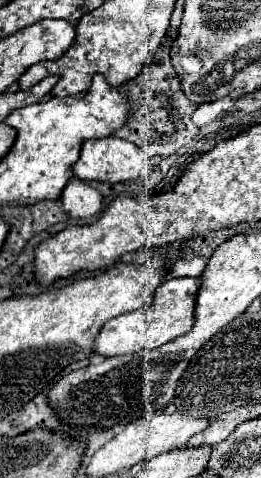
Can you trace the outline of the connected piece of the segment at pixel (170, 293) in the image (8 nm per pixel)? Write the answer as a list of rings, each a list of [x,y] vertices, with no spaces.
[[[172,278],[158,286],[156,296],[152,304],[146,304],[140,310],[132,310],[130,314],[122,314],[118,318],[112,318],[104,324],[100,330],[94,352],[102,356],[122,356],[122,354],[134,354],[140,350],[152,350],[158,348],[186,332],[194,326],[194,308],[196,308],[196,294],[200,288],[200,278]]]

